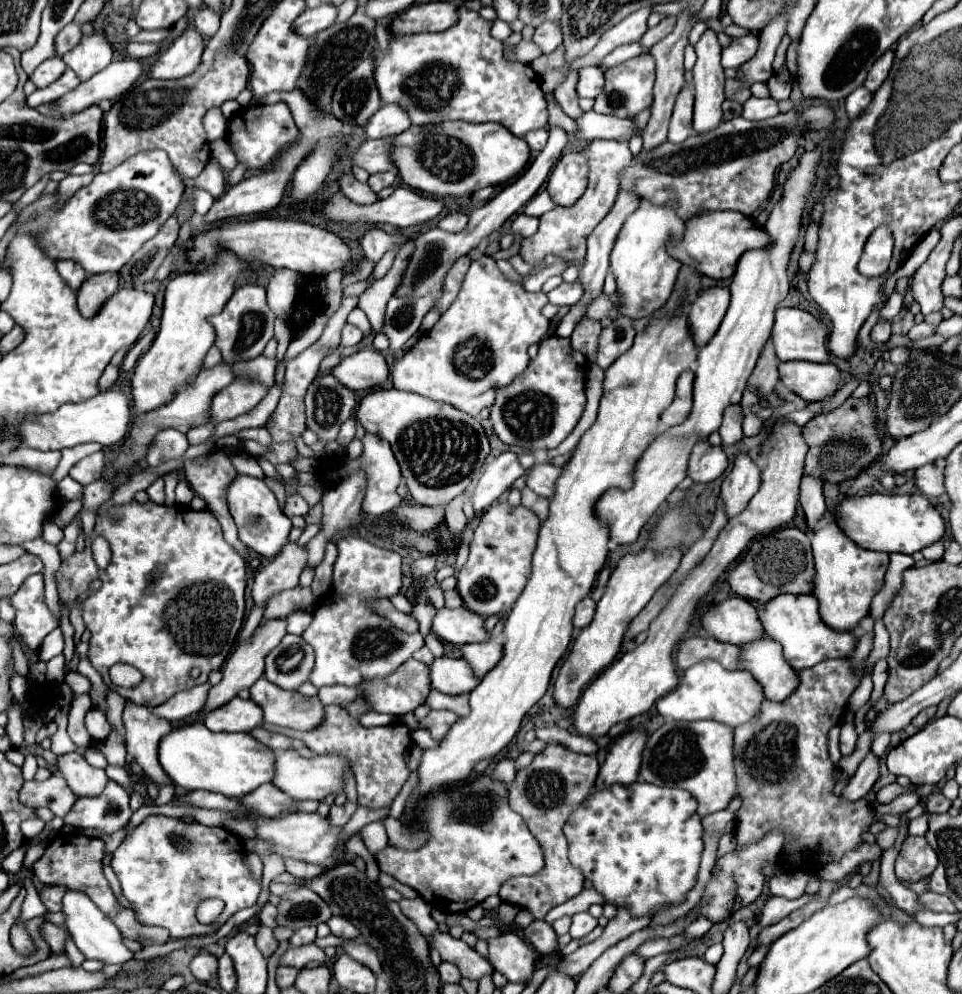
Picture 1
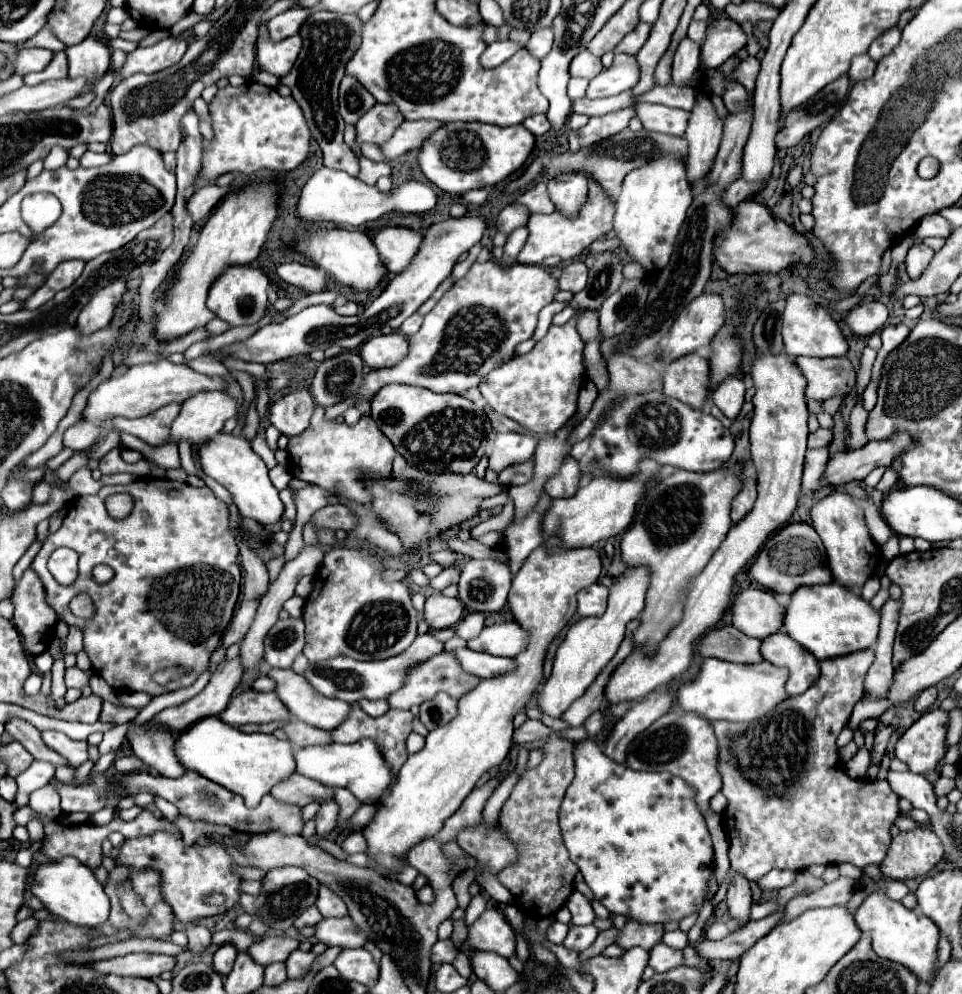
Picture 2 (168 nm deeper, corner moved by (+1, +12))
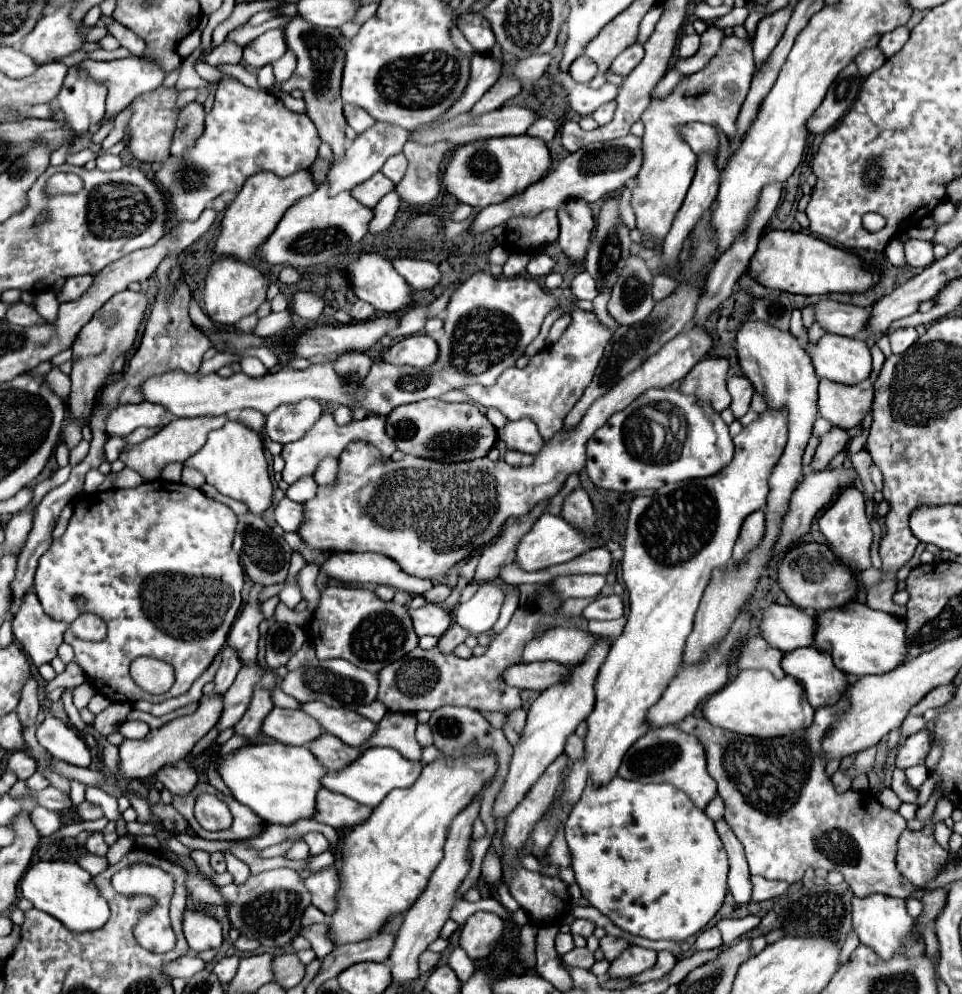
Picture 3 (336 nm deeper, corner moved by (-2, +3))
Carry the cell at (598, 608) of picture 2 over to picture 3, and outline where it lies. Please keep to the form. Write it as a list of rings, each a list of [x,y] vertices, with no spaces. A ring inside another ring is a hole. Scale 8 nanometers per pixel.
[[[609,595],[609,597],[599,597],[595,601],[591,601],[585,609],[583,609],[583,617],[587,621],[597,619],[597,621],[609,621],[609,619],[619,619],[623,615],[623,601],[617,595]]]

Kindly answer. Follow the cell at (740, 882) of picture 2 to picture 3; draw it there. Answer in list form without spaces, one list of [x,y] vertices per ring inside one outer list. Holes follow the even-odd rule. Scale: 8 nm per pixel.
[[[725,819],[717,821],[715,827],[725,845],[727,857],[729,857],[729,879],[727,879],[729,891],[737,905],[747,905],[751,901],[751,873],[749,873],[749,867],[745,861],[743,845],[735,839],[735,835],[731,833]]]

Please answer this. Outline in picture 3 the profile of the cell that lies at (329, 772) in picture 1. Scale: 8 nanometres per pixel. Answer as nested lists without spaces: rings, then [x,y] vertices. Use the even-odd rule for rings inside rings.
[[[371,747],[361,751],[359,759],[355,759],[355,763],[349,763],[343,771],[333,771],[327,773],[323,777],[323,787],[331,789],[335,793],[343,793],[351,799],[355,799],[357,803],[363,803],[367,807],[377,807],[385,795],[395,789],[395,787],[409,787],[413,785],[413,781],[419,777],[423,769],[423,763],[407,763],[407,759],[403,759],[399,755],[399,751],[389,749],[389,747]]]

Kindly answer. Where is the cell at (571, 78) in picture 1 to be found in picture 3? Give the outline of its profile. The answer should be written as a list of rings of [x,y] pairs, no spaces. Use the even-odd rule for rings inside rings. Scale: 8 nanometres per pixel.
[[[611,101],[611,103],[607,103],[607,105],[601,105],[591,117],[599,123],[599,125],[605,125],[605,123],[609,123],[611,119],[613,119],[613,111],[615,111],[615,101]]]

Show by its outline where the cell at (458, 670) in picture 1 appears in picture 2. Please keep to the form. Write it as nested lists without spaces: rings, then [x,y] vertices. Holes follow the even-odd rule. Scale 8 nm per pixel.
[[[470,648],[454,650],[454,654],[466,672],[480,676],[480,678],[496,678],[496,676],[512,672],[516,668],[514,658],[500,658],[500,656],[492,656],[486,652],[474,652]]]

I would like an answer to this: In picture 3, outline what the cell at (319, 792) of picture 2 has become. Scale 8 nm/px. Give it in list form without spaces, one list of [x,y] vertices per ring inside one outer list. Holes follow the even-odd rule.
[[[319,789],[313,821],[331,825],[335,829],[345,829],[363,823],[371,815],[371,807],[365,807],[345,795],[333,793],[329,789]]]

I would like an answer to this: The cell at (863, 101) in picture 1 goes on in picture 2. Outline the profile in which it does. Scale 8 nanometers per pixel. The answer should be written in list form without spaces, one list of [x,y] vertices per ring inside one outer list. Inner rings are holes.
[[[862,54],[858,58],[852,60],[852,66],[848,70],[848,76],[854,80],[854,82],[860,82],[864,78],[870,78],[876,70],[876,62],[868,56],[868,54]]]

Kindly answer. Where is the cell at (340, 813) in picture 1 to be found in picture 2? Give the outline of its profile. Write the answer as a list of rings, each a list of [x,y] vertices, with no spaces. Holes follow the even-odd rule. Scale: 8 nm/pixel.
[[[326,802],[324,806],[320,806],[320,810],[316,812],[316,836],[324,836],[328,832],[334,830],[336,826],[336,818],[338,818],[338,804],[336,802]]]

